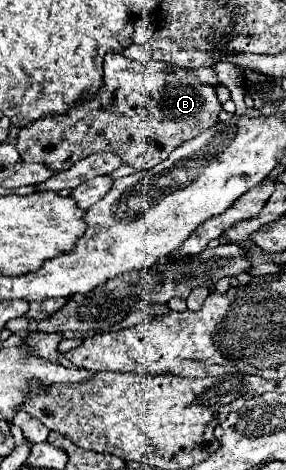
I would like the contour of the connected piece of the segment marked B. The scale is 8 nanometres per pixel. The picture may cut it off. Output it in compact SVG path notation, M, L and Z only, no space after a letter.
M112 52L104 56L104 80L100 90L74 102L74 106L64 114L44 116L36 122L30 122L28 126L22 126L18 130L16 148L24 162L44 162L54 170L68 170L76 160L86 158L94 152L114 152L122 156L128 166L150 170L158 162L166 160L170 152L182 142L198 136L210 126L216 126L216 116L220 110L222 106L216 98L214 86L202 84L196 76L190 76L184 70L178 70L162 60L152 60L150 68L146 68L120 52Z

